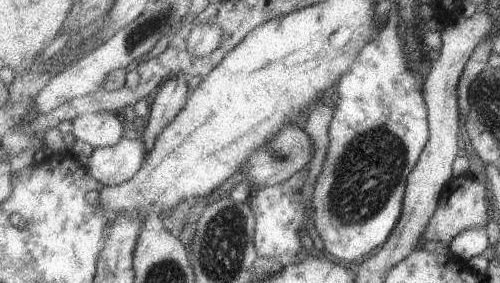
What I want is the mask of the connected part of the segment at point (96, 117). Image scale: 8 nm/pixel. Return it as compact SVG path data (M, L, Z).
M102 111L80 115L74 123L73 134L94 148L111 147L124 136L125 126L118 113Z

